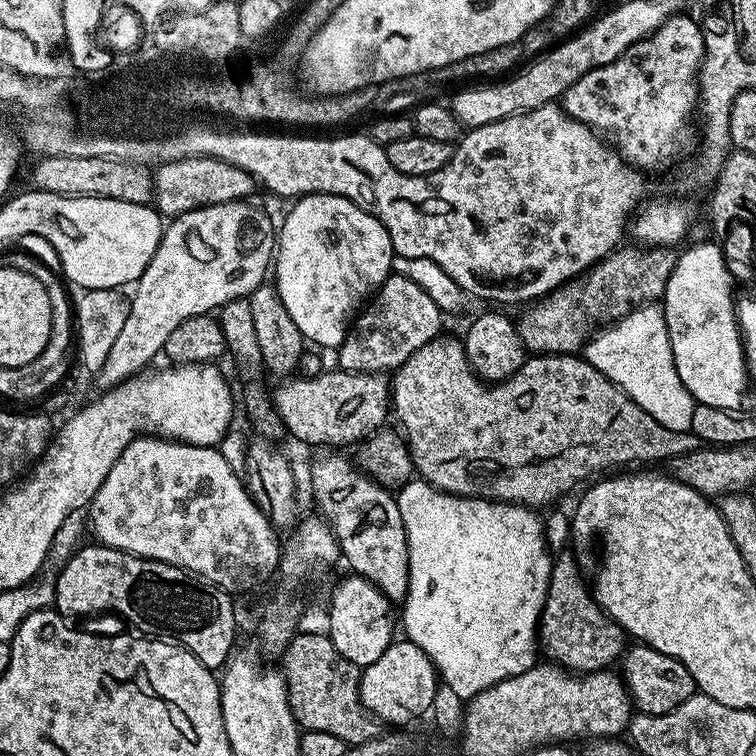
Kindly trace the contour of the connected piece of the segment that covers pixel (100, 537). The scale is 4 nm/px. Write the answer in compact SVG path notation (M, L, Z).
M153 434L138 435L136 439L126 446L126 450L122 450L118 462L114 462L114 466L110 466L110 474L106 474L106 482L102 482L98 494L94 494L86 515L92 519L92 532L96 535L93 537L103 544L105 548L117 548L147 560L157 560L158 562L166 562L170 566L178 566L191 572L193 577L199 578L201 581L217 588L222 588L229 594L248 592L251 588L256 588L259 584L266 583L280 568L282 540L278 535L277 529L272 527L272 523L268 521L268 515L253 500L241 473L232 469L230 462L226 462L226 458L220 453L219 447L216 446L207 448L206 446L184 444L180 440L168 440Z

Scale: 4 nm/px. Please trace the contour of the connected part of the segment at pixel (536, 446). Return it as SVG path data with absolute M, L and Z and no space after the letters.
M441 334L435 336L430 342L426 342L418 350L414 350L414 354L410 354L410 358L401 364L399 368L395 369L394 375L390 380L390 387L392 390L392 402L390 405L391 411L394 413L394 416L397 416L400 419L400 425L398 425L399 431L402 433L404 440L407 441L407 446L409 448L409 454L412 456L413 466L415 471L418 473L419 479L425 480L426 483L432 484L440 492L449 492L452 496L479 496L481 500L503 500L505 504L522 504L525 508L531 508L533 510L541 510L547 504L552 504L555 502L559 496L564 496L567 494L571 488L576 488L580 483L583 482L587 476L595 477L597 474L595 472L600 472L603 468L612 468L608 470L616 470L619 464L636 464L639 460L661 460L661 462L667 462L672 460L676 456L681 456L687 452L692 452L695 448L701 447L700 439L692 433L692 431L679 432L678 430L666 430L666 426L662 426L662 422L654 422L654 418L650 418L650 414L646 414L646 410L642 410L642 406L638 406L638 402L634 402L630 399L627 394L621 388L619 388L613 380L603 376L597 368L592 365L588 360L581 358L579 355L537 355L532 354L525 359L524 365L516 371L510 378L505 380L497 380L495 382L485 382L476 375L475 370L471 368L468 364L468 355L464 349L463 339L457 338L456 340L452 336L447 336L447 334Z

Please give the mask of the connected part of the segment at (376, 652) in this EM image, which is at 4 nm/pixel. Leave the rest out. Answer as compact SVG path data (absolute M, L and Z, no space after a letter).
M349 575L349 580L344 580L332 592L332 605L328 608L328 628L326 634L334 642L334 650L342 654L350 662L354 662L357 668L363 670L370 667L394 642L394 637L398 632L398 620L392 617L393 601L386 599L377 588L368 580L363 580L361 576Z

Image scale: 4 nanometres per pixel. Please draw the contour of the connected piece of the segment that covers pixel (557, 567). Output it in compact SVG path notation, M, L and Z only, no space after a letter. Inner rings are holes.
M557 555L552 566L548 602L538 625L539 647L548 651L549 661L577 674L585 670L602 672L611 669L612 660L619 661L626 651L625 645L620 645L622 629L597 604L595 595L585 583L580 564L574 562L571 555L568 556Z

